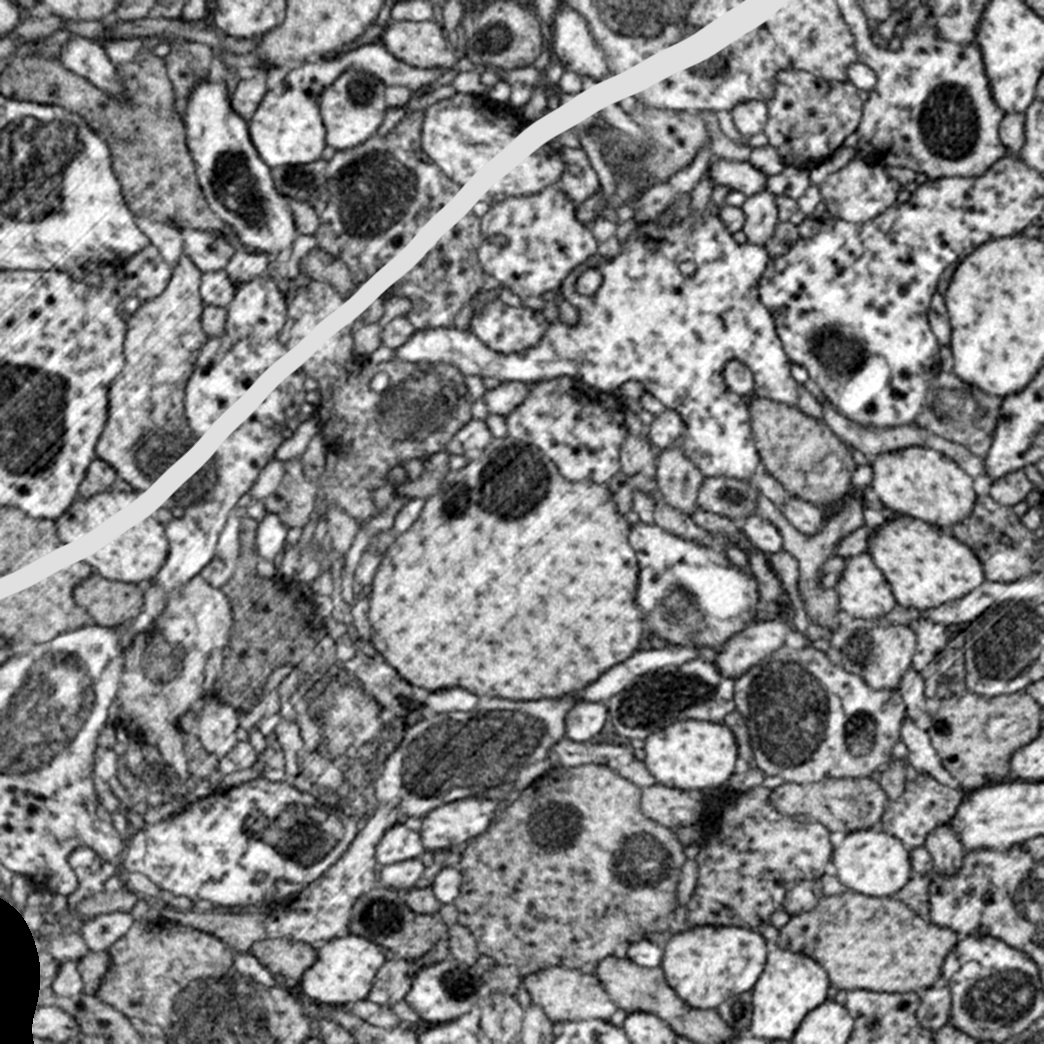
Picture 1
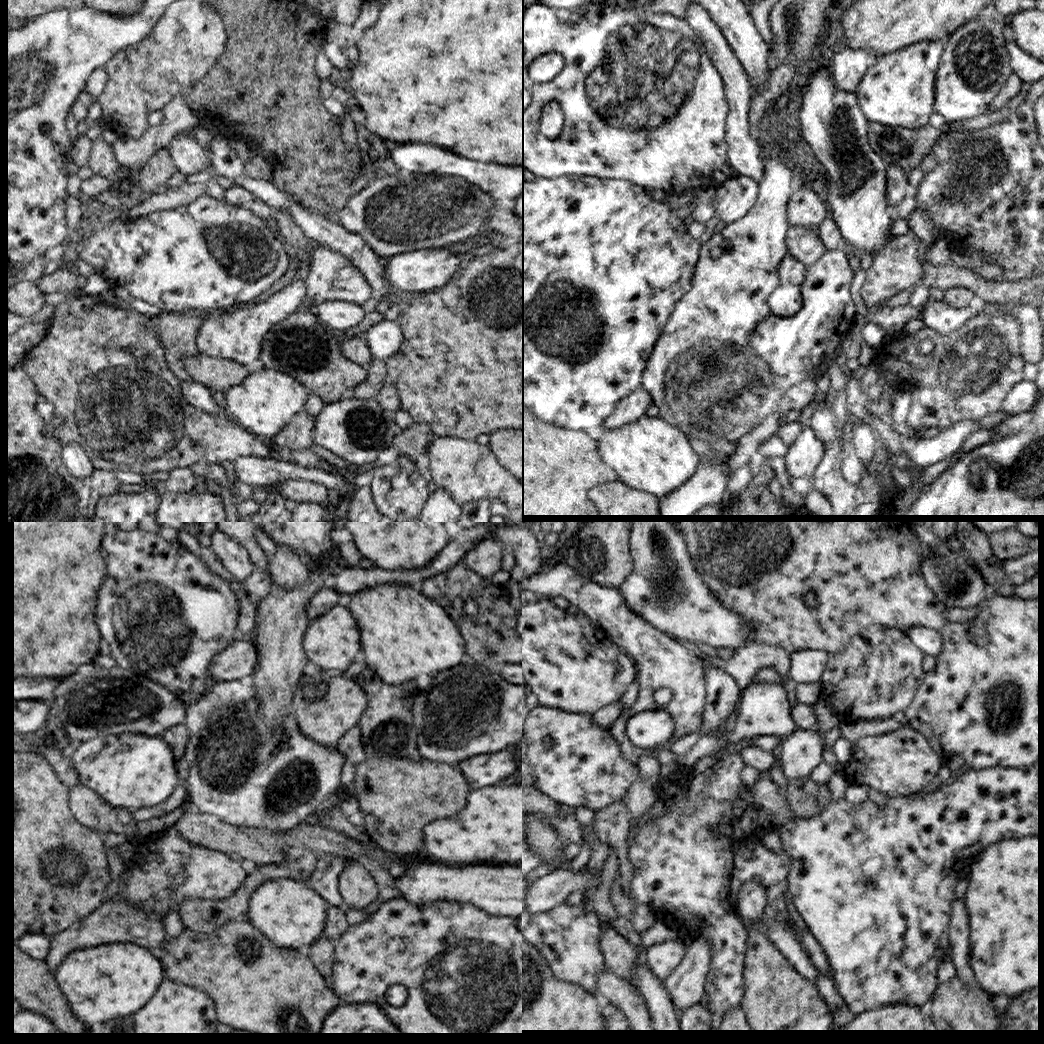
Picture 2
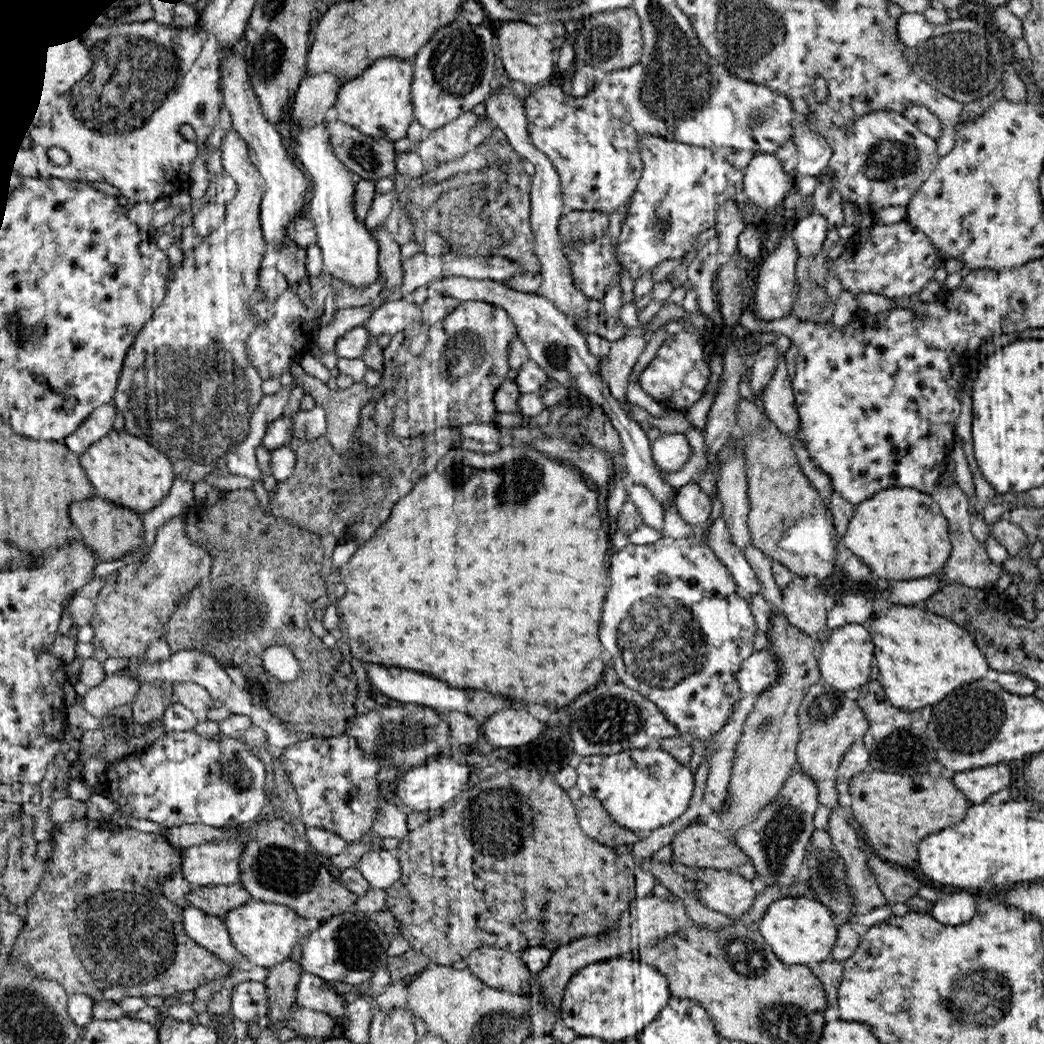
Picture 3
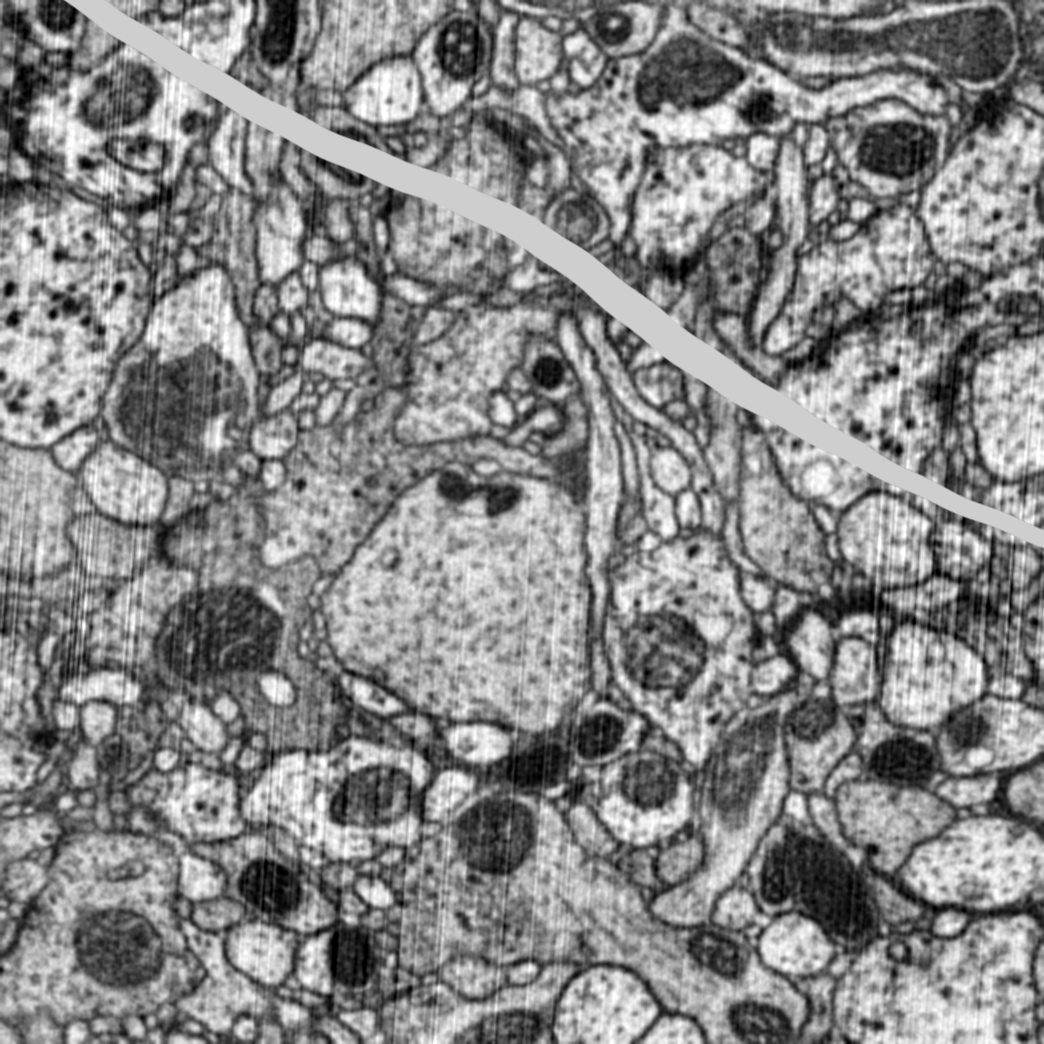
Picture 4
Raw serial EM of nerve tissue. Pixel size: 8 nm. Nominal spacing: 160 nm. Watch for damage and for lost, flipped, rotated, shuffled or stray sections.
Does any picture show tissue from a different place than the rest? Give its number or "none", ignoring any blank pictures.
none

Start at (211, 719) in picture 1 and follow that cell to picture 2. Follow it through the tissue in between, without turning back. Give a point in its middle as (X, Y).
(188, 157)

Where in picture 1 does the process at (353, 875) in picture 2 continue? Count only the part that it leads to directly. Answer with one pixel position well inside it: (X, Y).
(949, 854)

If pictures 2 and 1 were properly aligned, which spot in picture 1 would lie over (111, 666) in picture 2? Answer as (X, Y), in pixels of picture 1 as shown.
(654, 663)

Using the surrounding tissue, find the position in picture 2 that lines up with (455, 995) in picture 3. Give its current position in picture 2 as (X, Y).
(463, 472)

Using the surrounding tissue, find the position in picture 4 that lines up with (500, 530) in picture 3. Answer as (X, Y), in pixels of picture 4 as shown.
(492, 544)

